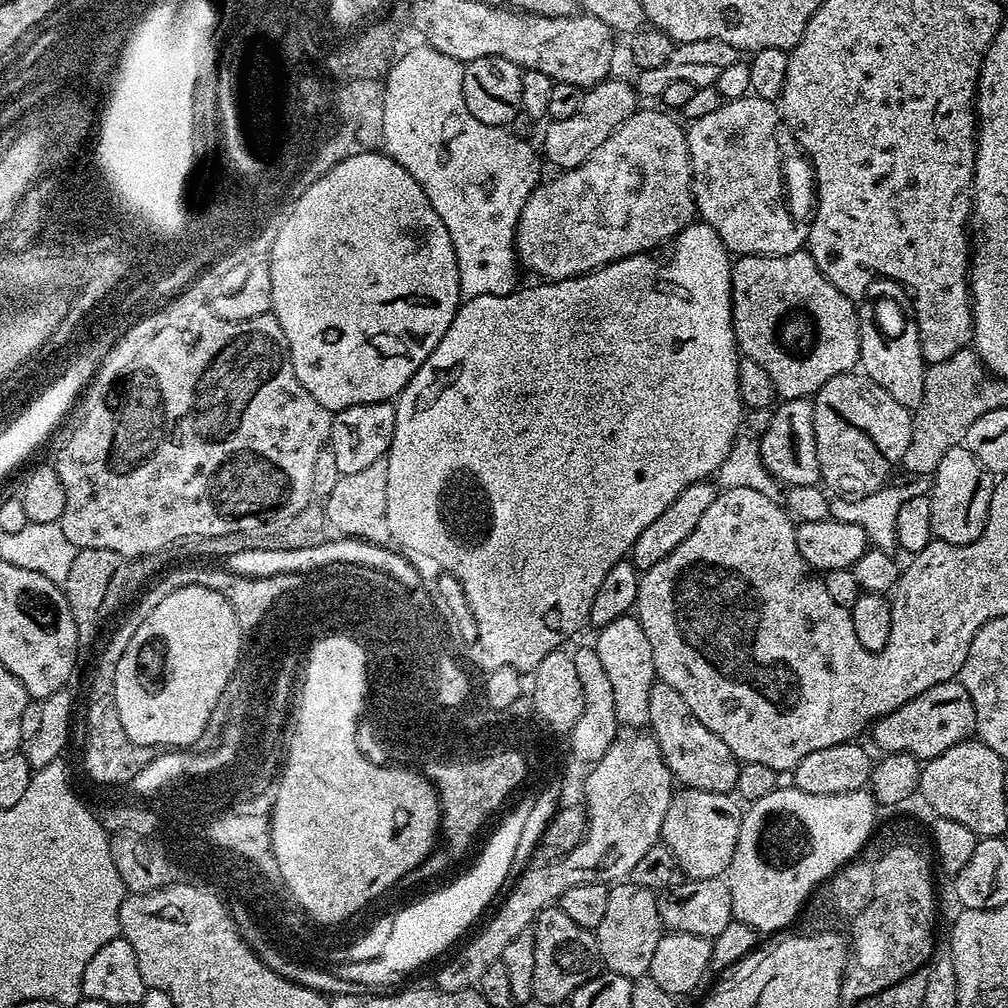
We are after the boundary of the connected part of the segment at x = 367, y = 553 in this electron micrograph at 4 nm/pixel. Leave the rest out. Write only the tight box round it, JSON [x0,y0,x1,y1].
[226,539,422,590]

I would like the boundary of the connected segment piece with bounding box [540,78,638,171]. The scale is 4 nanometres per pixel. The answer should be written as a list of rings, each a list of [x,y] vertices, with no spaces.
[[[615,78],[600,80],[591,88],[585,89],[577,114],[563,120],[556,119],[545,123],[542,146],[540,145],[545,161],[547,163],[549,161],[555,169],[561,171],[568,171],[580,165],[594,150],[602,146],[603,142],[606,142],[606,138],[617,126],[637,111],[636,100],[638,101],[638,94],[635,87],[633,85],[631,87],[622,80],[615,80]]]

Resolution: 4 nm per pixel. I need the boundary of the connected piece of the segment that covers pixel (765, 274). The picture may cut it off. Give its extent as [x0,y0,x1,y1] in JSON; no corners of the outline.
[732,250,860,400]

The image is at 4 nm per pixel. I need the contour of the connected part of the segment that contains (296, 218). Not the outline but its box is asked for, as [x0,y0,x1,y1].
[270,150,462,414]

